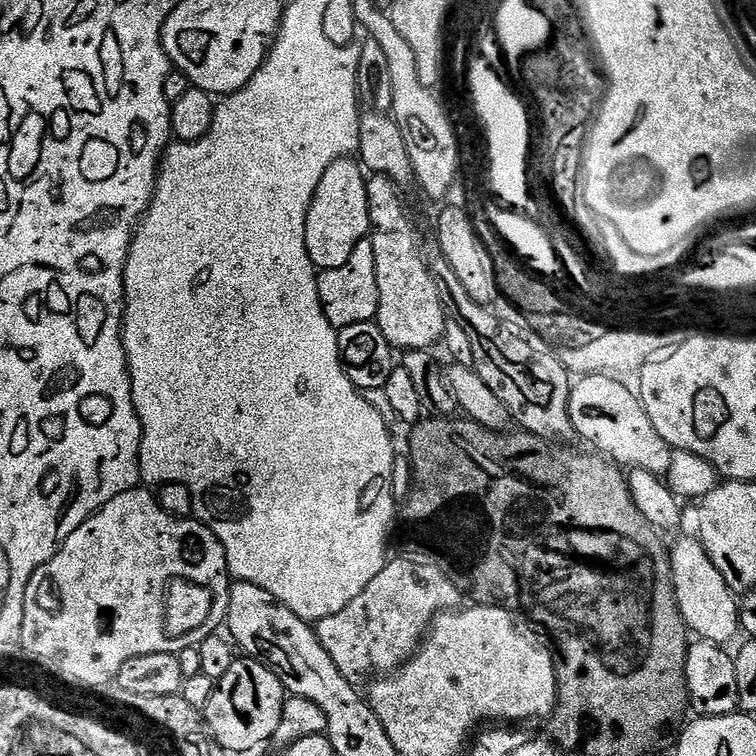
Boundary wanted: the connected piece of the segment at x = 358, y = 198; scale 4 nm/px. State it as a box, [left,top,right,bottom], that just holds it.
[304,158,372,270]

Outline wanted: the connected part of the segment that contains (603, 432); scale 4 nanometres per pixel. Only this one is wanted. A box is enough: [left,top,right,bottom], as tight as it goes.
[568,373,673,475]

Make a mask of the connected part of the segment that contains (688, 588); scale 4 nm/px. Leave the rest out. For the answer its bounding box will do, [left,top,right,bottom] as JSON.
[668,535,741,646]

